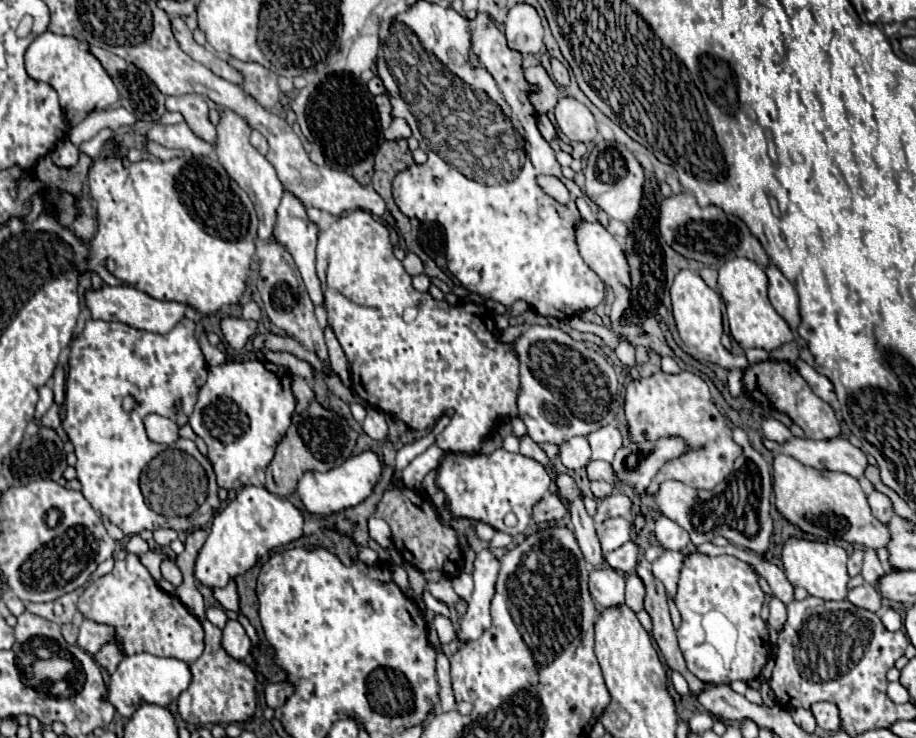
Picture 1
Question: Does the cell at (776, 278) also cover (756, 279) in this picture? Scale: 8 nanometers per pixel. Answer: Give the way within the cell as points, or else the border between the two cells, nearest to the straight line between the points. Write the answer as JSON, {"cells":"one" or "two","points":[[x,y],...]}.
{"cells":"two","points":[[764,267],[764,272],[768,277],[768,298],[776,312],[788,322],[790,328],[795,333]]}

